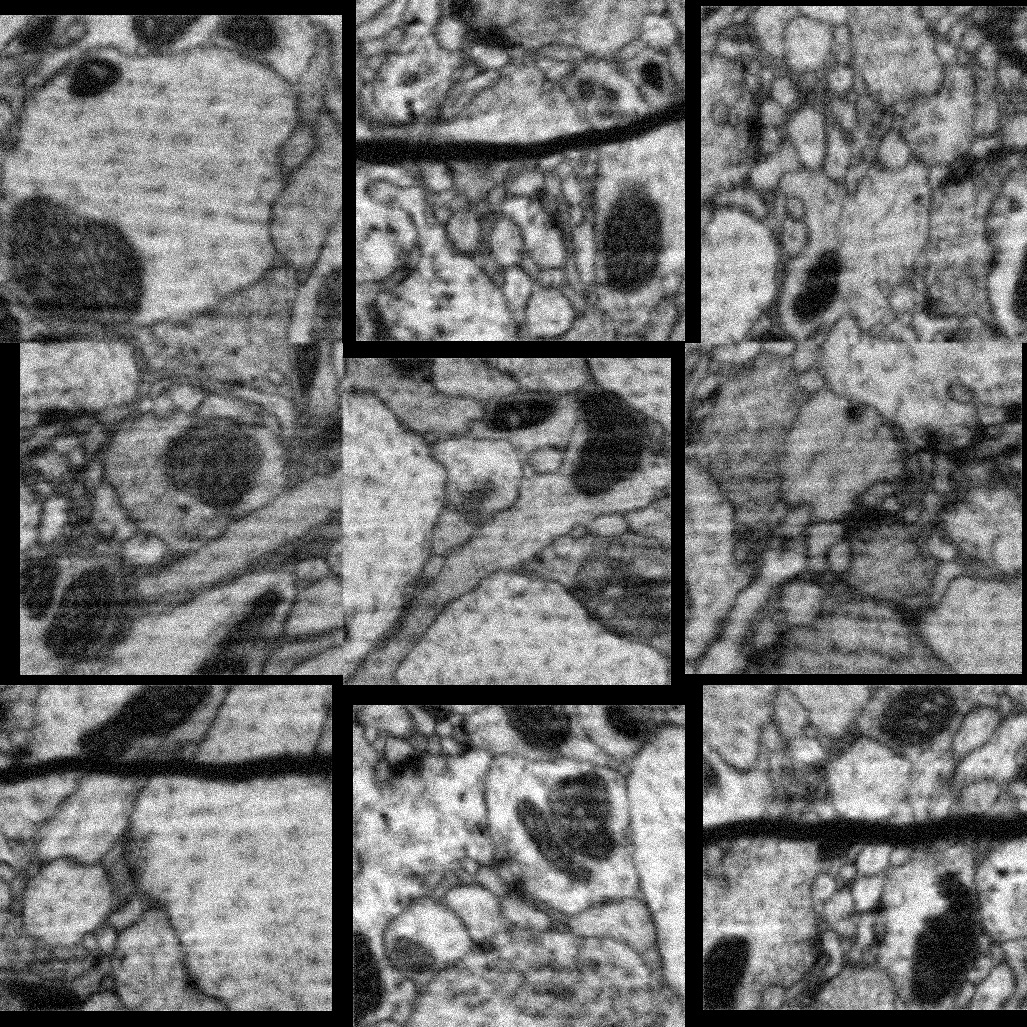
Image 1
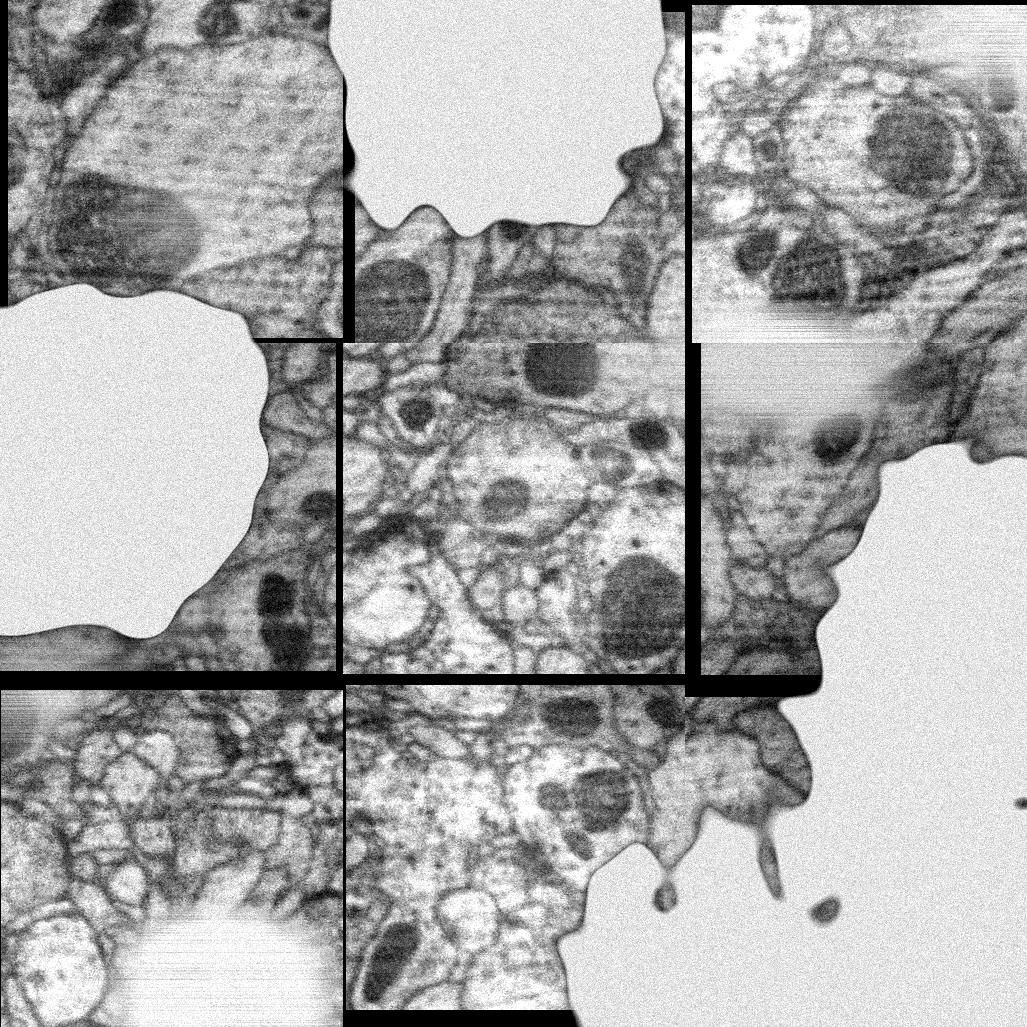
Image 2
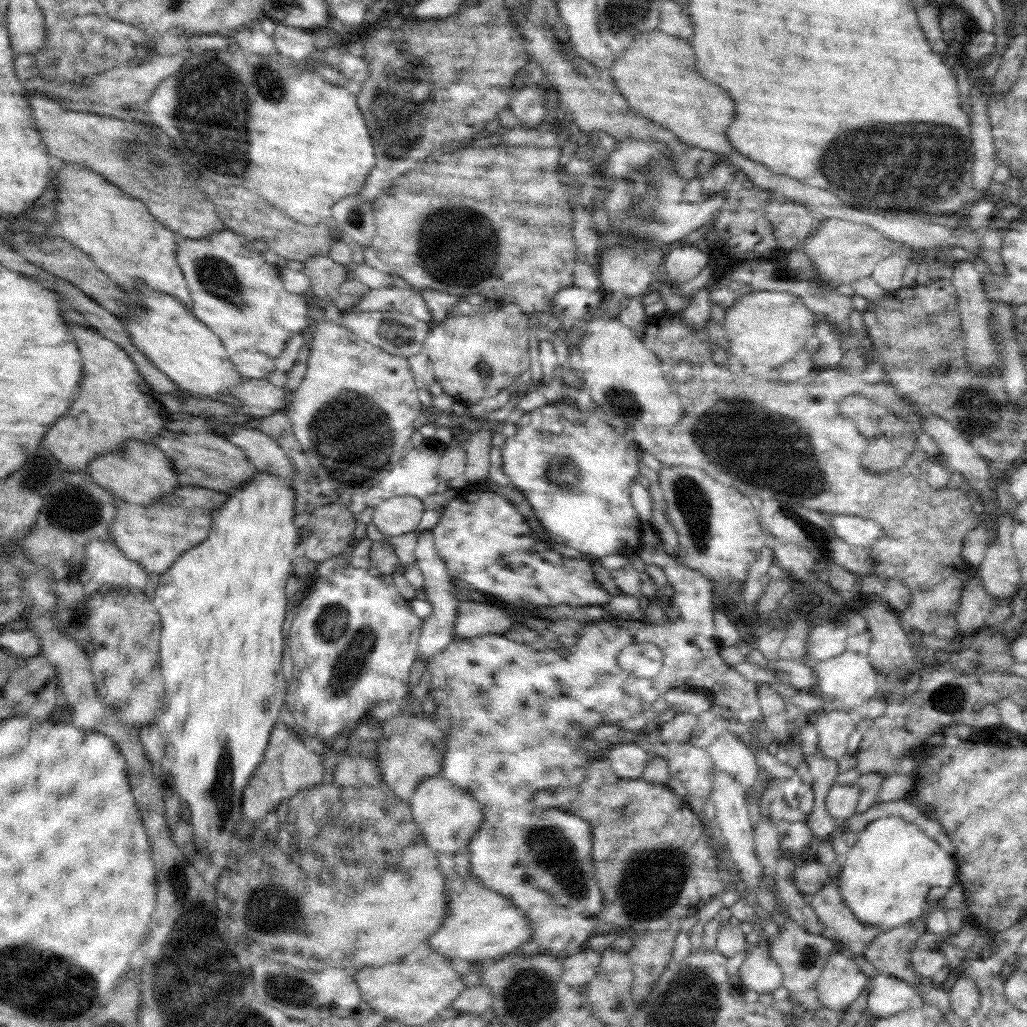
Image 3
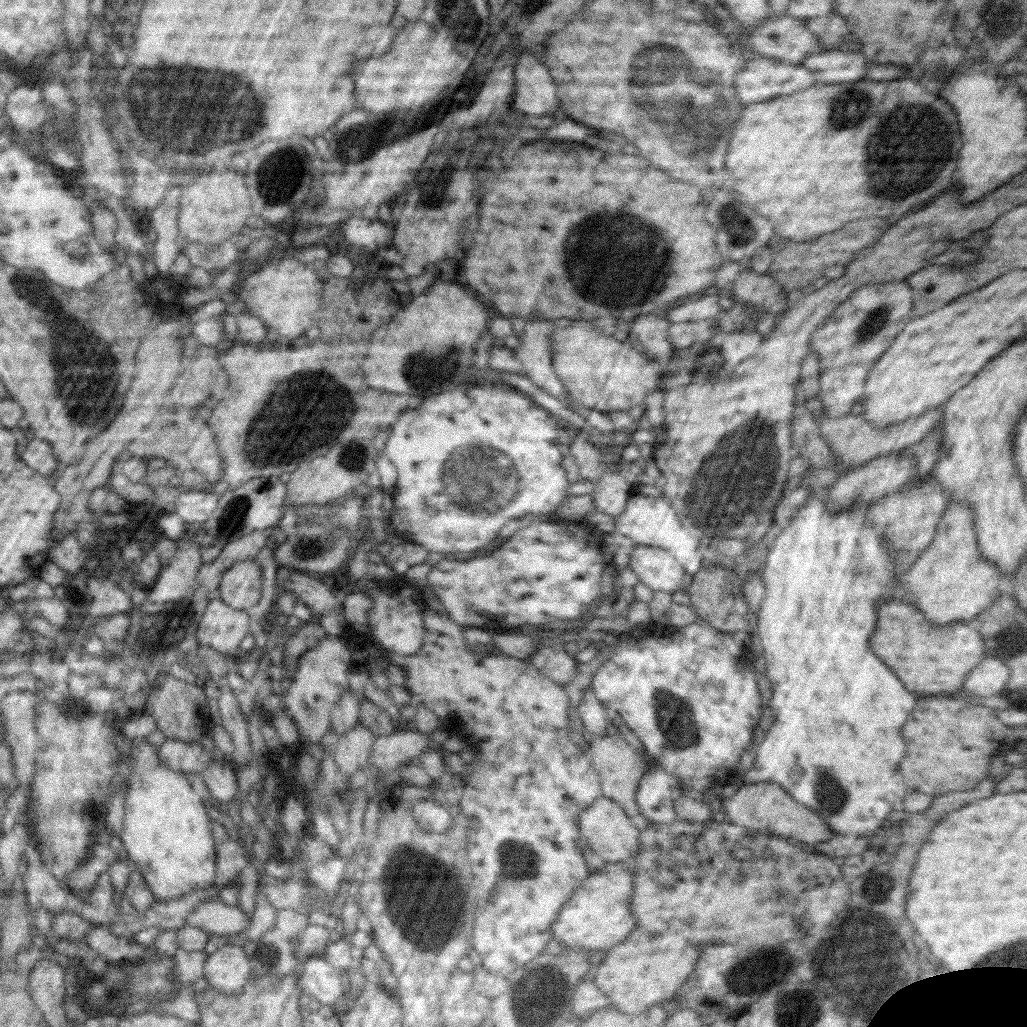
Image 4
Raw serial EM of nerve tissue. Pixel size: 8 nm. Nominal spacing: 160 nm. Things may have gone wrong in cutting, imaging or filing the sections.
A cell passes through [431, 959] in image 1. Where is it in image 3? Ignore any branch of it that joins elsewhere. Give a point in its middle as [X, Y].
[443, 814]

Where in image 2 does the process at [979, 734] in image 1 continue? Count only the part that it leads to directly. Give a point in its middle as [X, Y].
[303, 359]

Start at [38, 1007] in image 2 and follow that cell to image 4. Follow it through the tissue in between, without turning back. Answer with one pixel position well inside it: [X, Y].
[169, 831]

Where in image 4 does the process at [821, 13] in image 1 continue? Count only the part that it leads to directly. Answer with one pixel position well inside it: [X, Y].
[240, 587]

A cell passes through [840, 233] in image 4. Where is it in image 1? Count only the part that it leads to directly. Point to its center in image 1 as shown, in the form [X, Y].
[16, 710]

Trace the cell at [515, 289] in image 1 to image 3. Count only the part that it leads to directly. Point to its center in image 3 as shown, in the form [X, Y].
[439, 585]

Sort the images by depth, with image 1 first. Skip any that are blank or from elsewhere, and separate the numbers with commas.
1, 2, 3, 4

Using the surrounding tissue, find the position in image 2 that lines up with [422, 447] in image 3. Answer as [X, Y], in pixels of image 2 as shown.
[567, 582]

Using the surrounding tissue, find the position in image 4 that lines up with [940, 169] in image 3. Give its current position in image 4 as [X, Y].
[129, 123]

